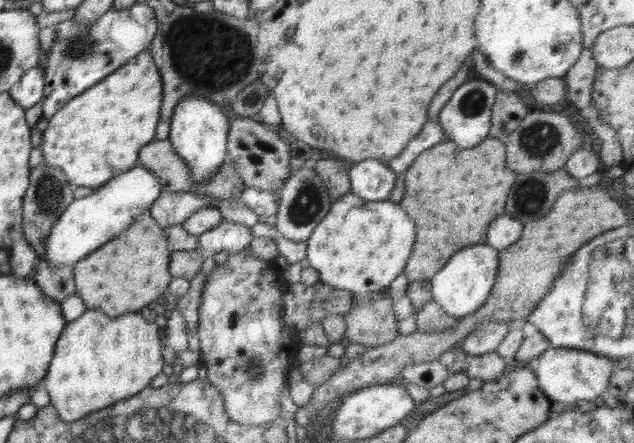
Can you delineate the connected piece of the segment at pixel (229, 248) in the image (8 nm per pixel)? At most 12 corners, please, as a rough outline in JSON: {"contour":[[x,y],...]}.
{"contour":[[232,220],[198,236],[199,250],[236,253],[249,246],[251,228]]}

